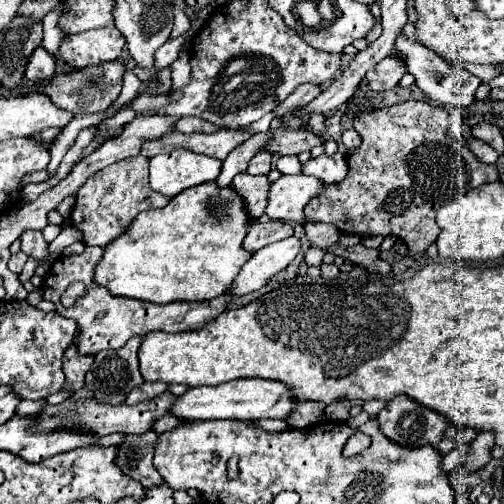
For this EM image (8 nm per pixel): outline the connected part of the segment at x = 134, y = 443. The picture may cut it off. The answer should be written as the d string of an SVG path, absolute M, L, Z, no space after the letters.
M155 430L145 432L143 436L131 434L125 438L123 444L119 444L119 466L121 470L139 480L145 488L155 488L155 484L165 484L163 476L153 466L155 456L155 444L159 434Z

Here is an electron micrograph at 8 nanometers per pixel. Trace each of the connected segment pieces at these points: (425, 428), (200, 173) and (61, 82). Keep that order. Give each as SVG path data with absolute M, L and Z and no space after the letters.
M409 396L389 400L377 414L377 422L387 438L411 448L423 444L437 446L447 428L445 416L431 412L431 408L423 408L423 404L415 404Z
M179 148L151 158L151 188L165 196L177 196L185 188L211 182L221 172L221 160Z
M107 62L107 64L95 64L83 70L77 70L73 74L65 74L61 68L57 70L55 78L49 82L43 82L39 92L47 94L59 108L69 110L73 114L95 114L105 112L119 96L121 92L121 78L123 78L125 66L121 62Z

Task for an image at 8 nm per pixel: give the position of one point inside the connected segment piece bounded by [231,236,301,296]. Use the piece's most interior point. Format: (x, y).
(268, 261)

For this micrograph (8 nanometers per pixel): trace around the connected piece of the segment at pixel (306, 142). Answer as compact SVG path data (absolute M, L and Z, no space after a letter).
M275 118L271 122L271 130L273 130L273 138L267 144L269 152L279 152L281 156L285 154L299 154L305 150L313 150L319 144L325 144L323 136L317 136L313 132L307 130L287 130L279 118Z

